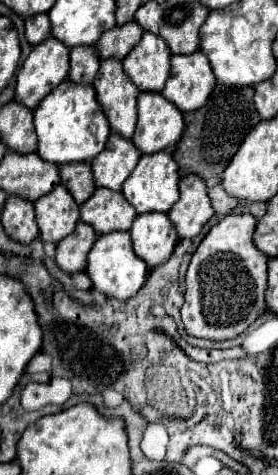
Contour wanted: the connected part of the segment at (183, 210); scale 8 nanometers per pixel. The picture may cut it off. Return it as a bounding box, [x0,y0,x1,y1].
[168,176,214,238]

